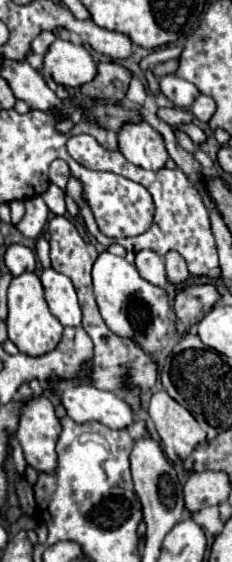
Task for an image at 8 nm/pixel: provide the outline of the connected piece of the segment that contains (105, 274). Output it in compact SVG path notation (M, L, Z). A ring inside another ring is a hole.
M107 250L99 254L93 264L93 292L101 310L101 316L111 332L117 336L133 338L147 354L155 356L161 350L161 340L171 324L169 320L169 296L163 288L143 280L133 264L121 256L113 256Z

